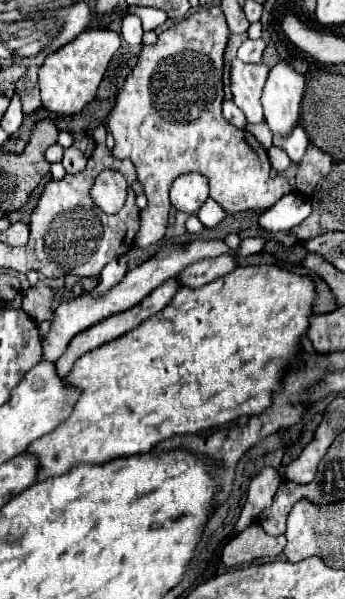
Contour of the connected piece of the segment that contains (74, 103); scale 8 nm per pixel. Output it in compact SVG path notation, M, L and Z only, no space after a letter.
M89 29L77 35L77 39L69 41L59 51L51 53L45 59L45 63L39 67L39 89L41 89L43 107L61 115L81 113L81 109L95 99L97 87L119 45L121 45L121 37L115 31Z

